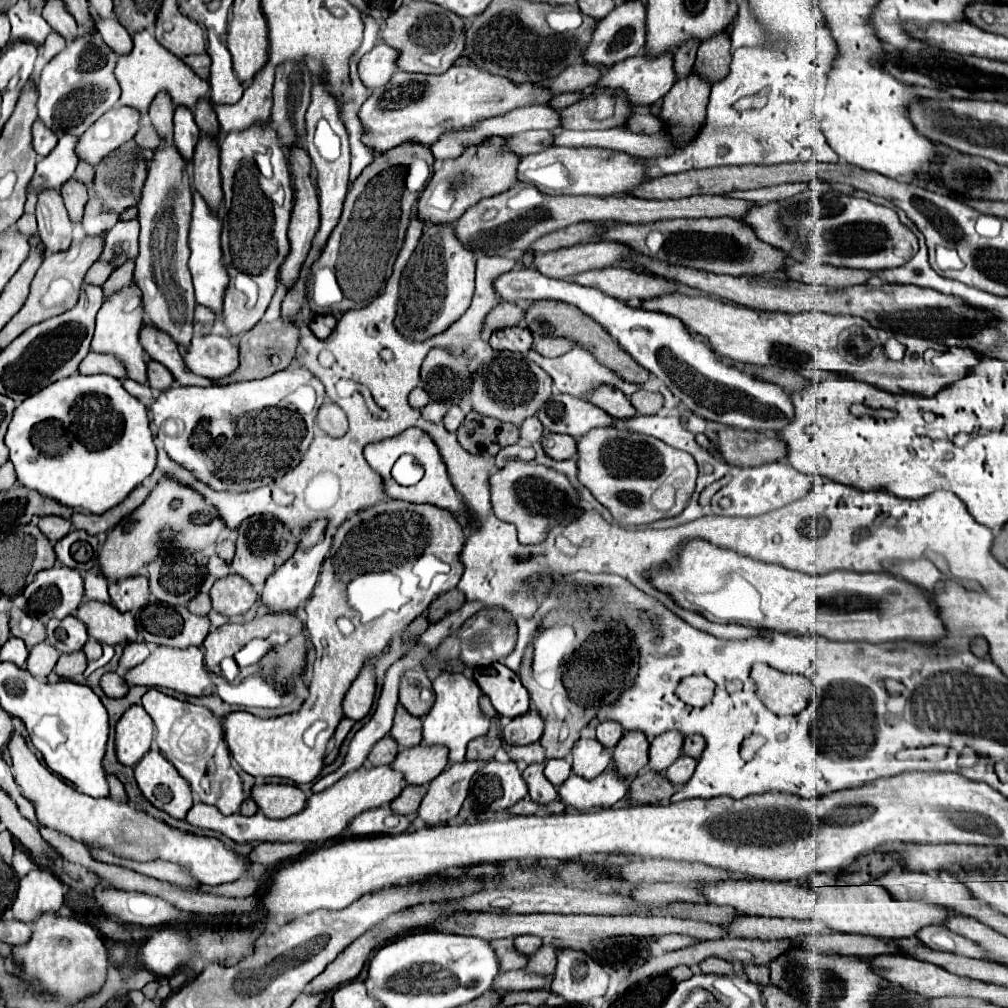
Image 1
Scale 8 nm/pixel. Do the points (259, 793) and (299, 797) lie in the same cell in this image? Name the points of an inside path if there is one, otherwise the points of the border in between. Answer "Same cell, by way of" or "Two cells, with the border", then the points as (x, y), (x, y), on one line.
Same cell, by way of (279, 790)

